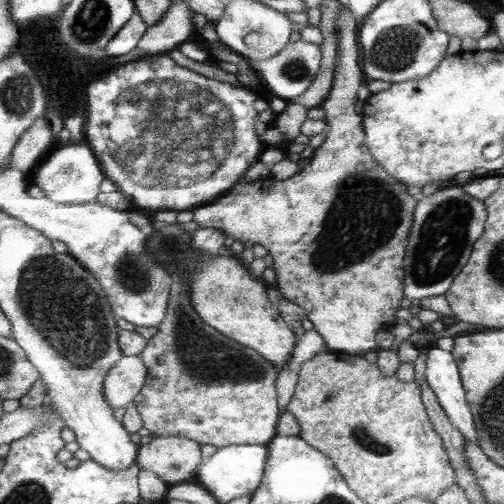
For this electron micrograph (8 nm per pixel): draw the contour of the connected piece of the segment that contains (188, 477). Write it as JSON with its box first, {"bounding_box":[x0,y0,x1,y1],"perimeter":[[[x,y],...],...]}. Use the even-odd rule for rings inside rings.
{"bounding_box":[136,436,204,486],"perimeter":[[[156,436],[150,443],[140,447],[136,463],[142,470],[155,472],[161,480],[170,486],[181,482],[192,482],[204,459],[202,445],[202,443],[191,440],[187,436]]]}

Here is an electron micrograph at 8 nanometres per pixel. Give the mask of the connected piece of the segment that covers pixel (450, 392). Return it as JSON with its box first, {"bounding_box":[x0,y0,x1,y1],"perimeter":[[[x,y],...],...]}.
{"bounding_box":[426,346,478,443],"perimeter":[[[433,346],[426,363],[428,385],[435,391],[448,419],[464,434],[478,443],[473,414],[462,380],[460,364],[451,352]]]}

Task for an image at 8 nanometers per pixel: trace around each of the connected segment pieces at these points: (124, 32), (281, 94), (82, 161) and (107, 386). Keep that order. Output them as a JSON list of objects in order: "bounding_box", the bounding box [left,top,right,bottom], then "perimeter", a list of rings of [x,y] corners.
[{"bounding_box":[104,12,148,57],"perimeter":[[[138,12],[135,13],[132,19],[109,41],[104,52],[109,57],[123,56],[123,54],[133,52],[135,48],[138,48],[141,39],[148,31],[148,27],[143,17]]]},{"bounding_box":[249,39,322,103],"perimeter":[[[300,39],[295,43],[289,43],[277,56],[269,60],[249,59],[249,62],[251,63],[251,68],[255,70],[255,74],[261,79],[261,84],[275,97],[288,103],[309,91],[320,72],[322,56],[321,46]]]},{"bounding_box":[31,143,105,204],"perimeter":[[[83,143],[51,150],[32,173],[31,183],[42,188],[44,194],[53,202],[81,204],[95,203],[98,200],[105,179],[101,161],[90,146]]]},{"bounding_box":[104,355,149,409],"perimeter":[[[141,355],[124,356],[104,382],[104,391],[109,404],[116,409],[133,403],[145,386],[148,372],[149,368],[145,366]]]}]

